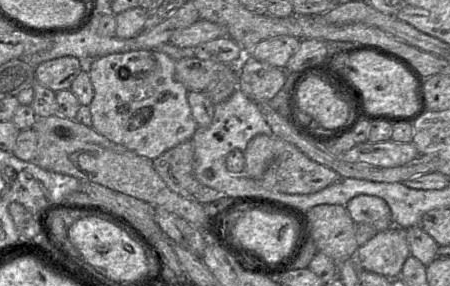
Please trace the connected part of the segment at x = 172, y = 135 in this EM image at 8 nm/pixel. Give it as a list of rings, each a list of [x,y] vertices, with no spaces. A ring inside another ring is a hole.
[[[133,50],[108,54],[86,62],[94,97],[89,105],[92,128],[110,141],[150,160],[156,159],[179,143],[191,140],[198,129],[190,105],[188,90],[176,79],[175,60],[156,50]]]

